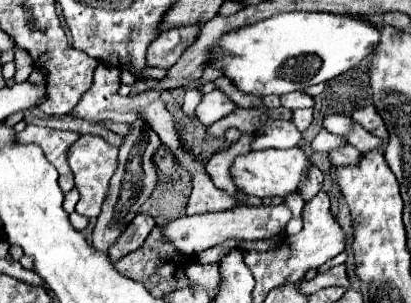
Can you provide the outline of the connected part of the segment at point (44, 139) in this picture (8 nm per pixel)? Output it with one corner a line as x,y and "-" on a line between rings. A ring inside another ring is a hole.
27,125
21,133
17,133
17,143
35,143
43,149
45,157
55,165
59,171
59,185
61,191
71,191
73,189
73,171
67,163
67,153
71,145
81,137
81,133
73,131
57,131
57,129
47,129
47,127
37,127
37,125

